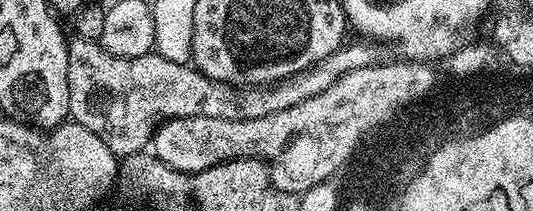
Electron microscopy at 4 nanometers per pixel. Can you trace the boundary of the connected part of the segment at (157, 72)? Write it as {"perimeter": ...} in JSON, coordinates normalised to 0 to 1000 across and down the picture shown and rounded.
{"perimeter":[[[137,161],[128,175],[126,389],[129,550],[135,583],[163,597],[221,749],[250,739],[281,697],[295,592],[328,559],[386,550],[420,569],[477,569],[606,445],[614,408],[636,389],[659,332],[681,332],[717,280],[705,204],[662,180],[591,294],[576,332],[514,398],[447,408],[420,398],[381,355],[355,303],[313,294],[313,275],[281,256],[261,275],[218,265],[180,190]]]}

